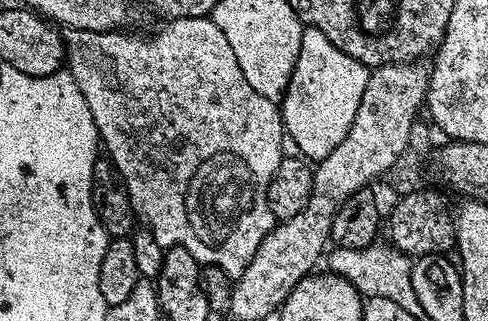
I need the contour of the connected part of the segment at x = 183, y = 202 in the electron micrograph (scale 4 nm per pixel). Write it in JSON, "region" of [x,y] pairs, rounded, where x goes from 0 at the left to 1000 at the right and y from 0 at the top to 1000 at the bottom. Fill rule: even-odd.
{"region":[[[430,50],[404,56],[371,56],[336,72],[328,100],[318,100],[299,125],[293,112],[266,112],[266,97],[184,100],[164,87],[139,87],[127,103],[133,212],[158,255],[174,318],[182,318],[182,355],[191,355],[191,380],[203,408],[203,430],[217,483],[244,533],[252,576],[268,620],[279,676],[297,695],[299,720],[336,779],[377,773],[387,779],[400,813],[412,829],[451,832],[471,866],[486,866],[510,829],[518,791],[535,766],[535,754],[553,729],[568,688],[547,639],[547,583],[568,530],[568,517],[584,492],[580,449],[580,364],[566,315],[543,305],[502,255],[502,231],[494,231],[494,206],[486,206],[486,168],[477,168],[477,143],[469,143],[469,118],[453,106],[453,93],[436,72]]]}

